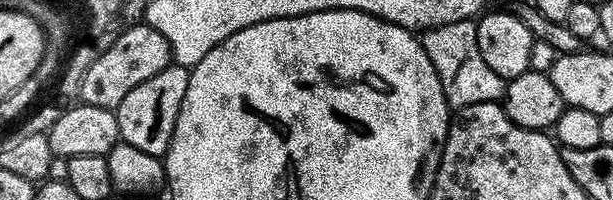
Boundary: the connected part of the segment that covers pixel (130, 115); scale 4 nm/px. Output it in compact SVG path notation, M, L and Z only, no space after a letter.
M171 63L164 67L164 71L152 75L152 79L128 91L114 110L121 144L136 147L136 151L144 151L144 155L165 158L176 127L176 115L180 115L180 103L184 103L184 91L188 91L189 78L190 69L187 66Z

